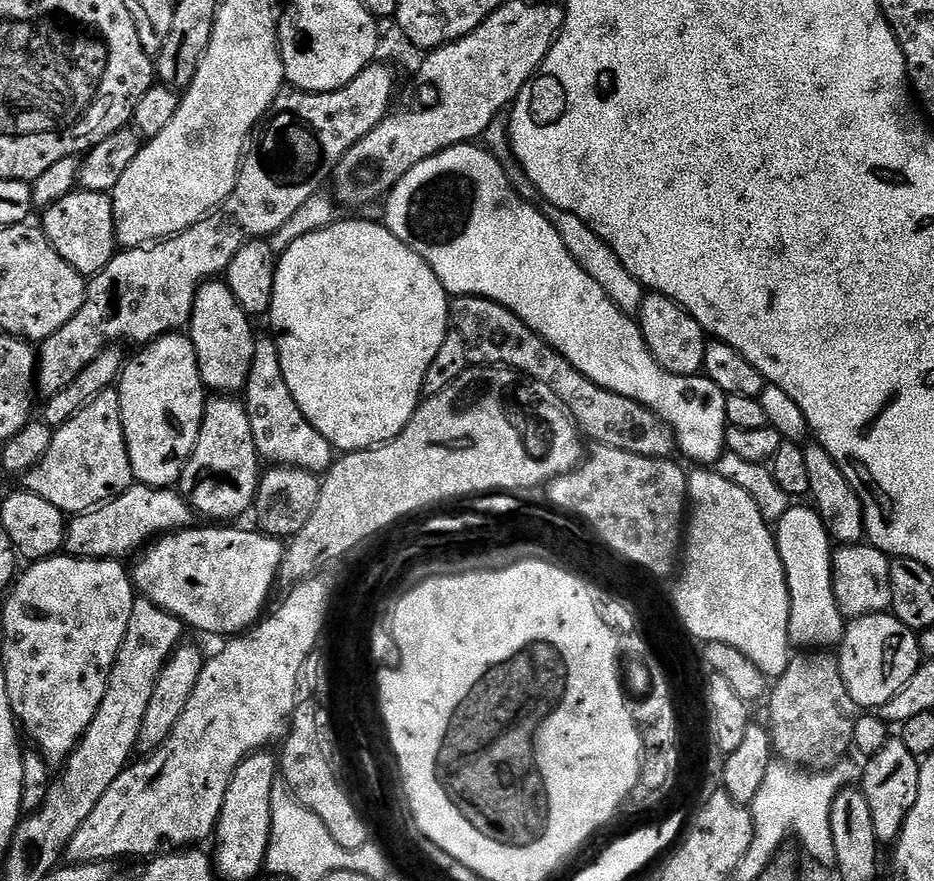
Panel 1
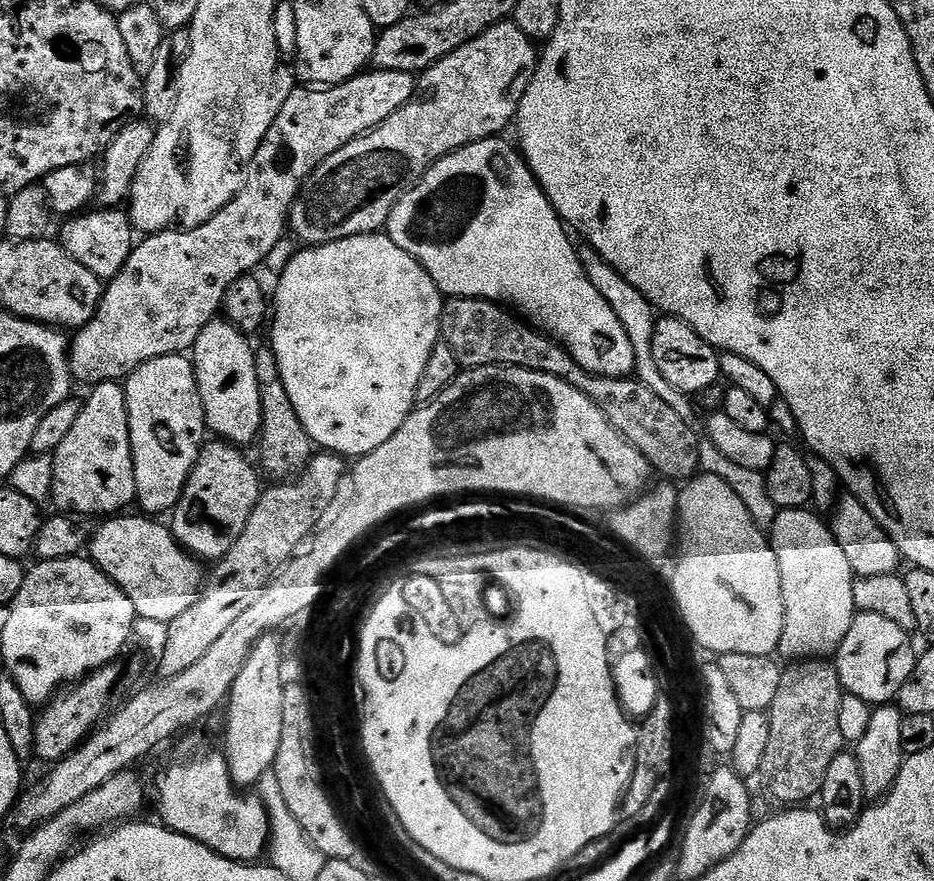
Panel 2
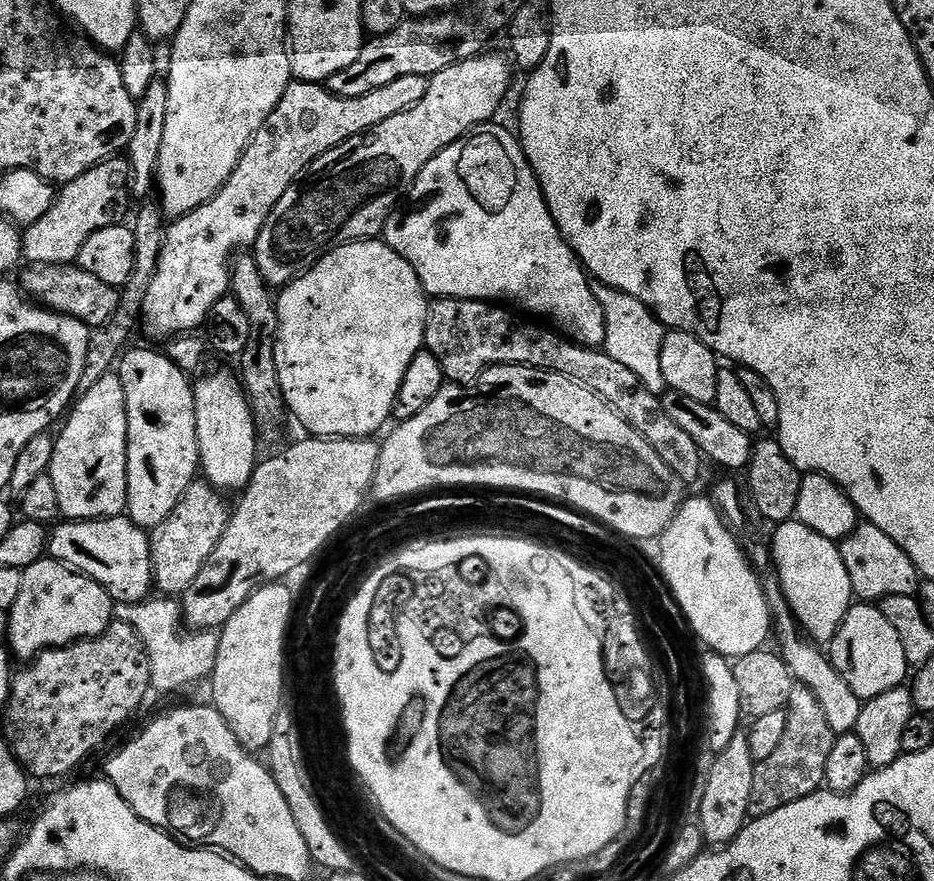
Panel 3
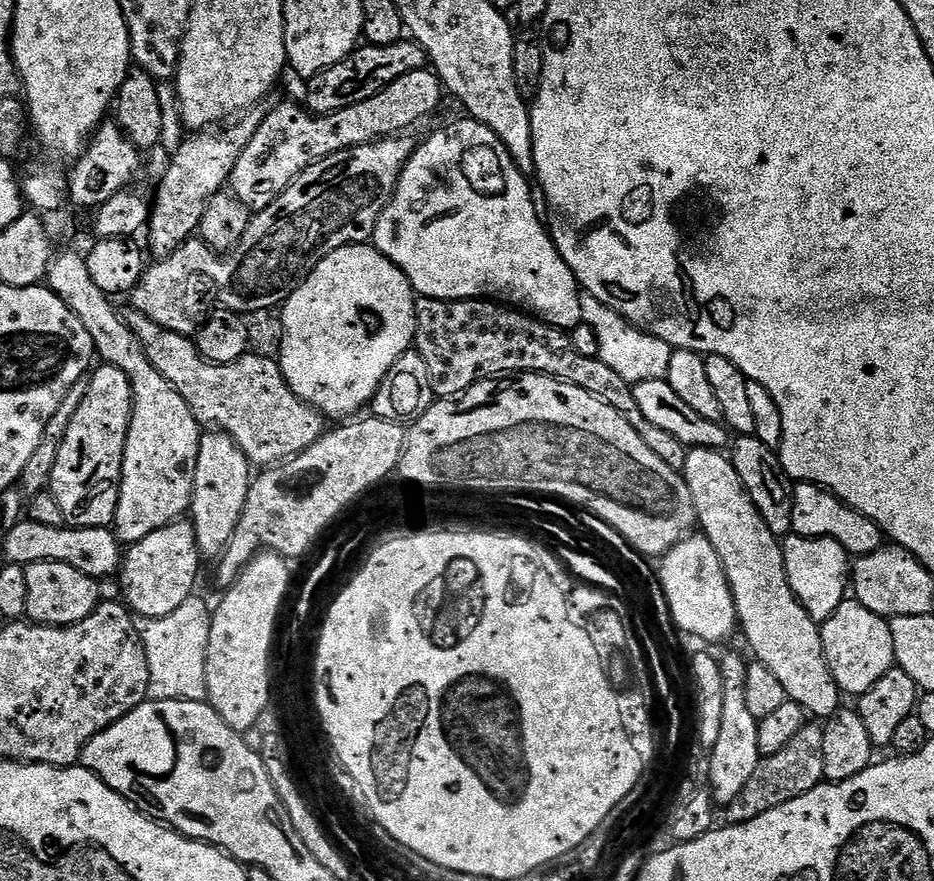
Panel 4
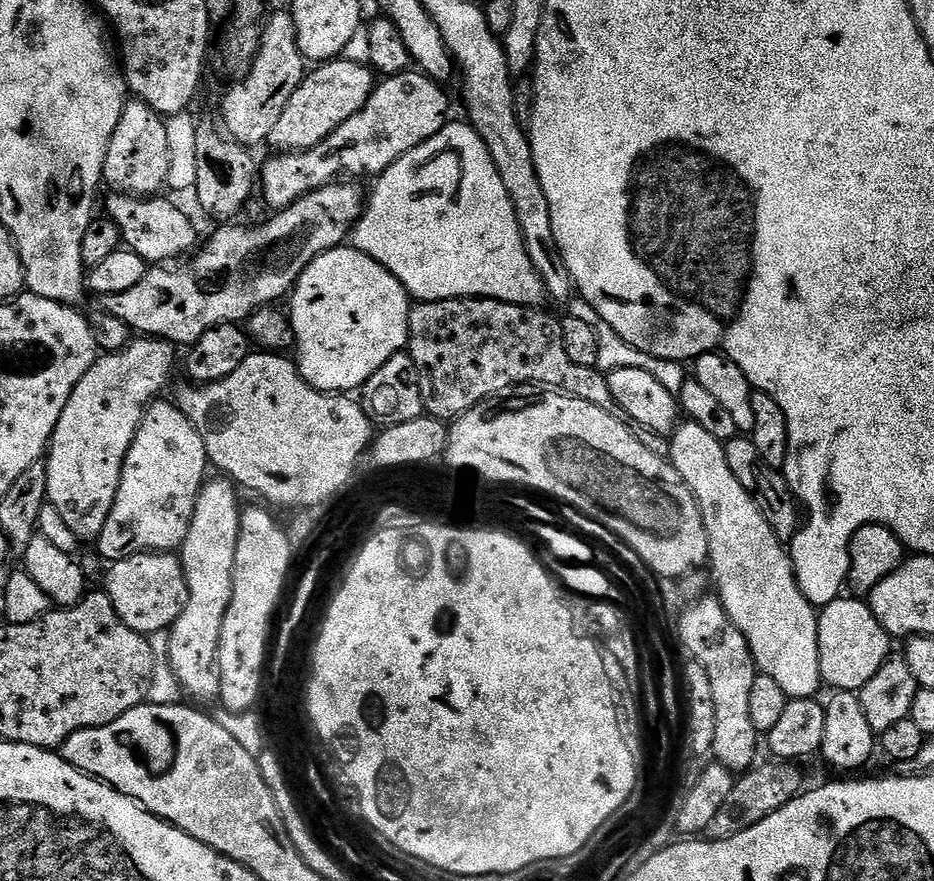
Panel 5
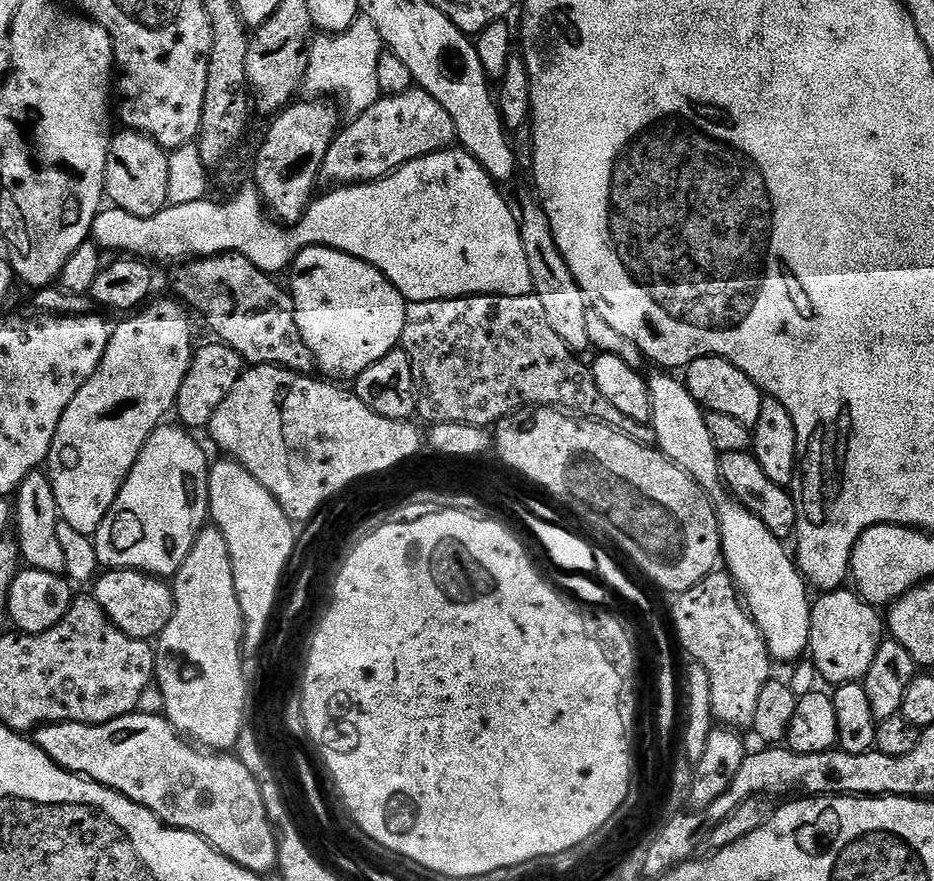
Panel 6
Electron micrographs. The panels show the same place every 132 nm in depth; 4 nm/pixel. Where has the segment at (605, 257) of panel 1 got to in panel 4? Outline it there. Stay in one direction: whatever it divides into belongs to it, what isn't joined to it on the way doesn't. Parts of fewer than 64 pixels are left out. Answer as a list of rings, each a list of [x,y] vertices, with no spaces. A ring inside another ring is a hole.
[[[582,295],[582,318],[587,327],[592,327],[596,335],[596,348],[599,358],[610,366],[621,378],[633,386],[651,380],[662,380],[667,377],[670,370],[670,358],[673,349],[662,338],[645,332],[642,328],[636,328],[620,312],[615,312],[606,302],[598,302],[598,298]]]

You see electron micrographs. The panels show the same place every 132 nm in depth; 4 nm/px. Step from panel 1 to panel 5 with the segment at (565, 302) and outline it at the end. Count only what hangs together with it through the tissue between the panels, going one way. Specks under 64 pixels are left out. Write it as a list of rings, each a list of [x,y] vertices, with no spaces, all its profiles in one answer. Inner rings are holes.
[[[449,122],[445,124],[442,130],[438,130],[438,134],[434,134],[434,138],[422,142],[422,146],[410,150],[405,156],[398,158],[398,162],[394,162],[386,171],[380,173],[378,179],[373,183],[377,184],[373,186],[372,192],[370,188],[370,195],[364,205],[364,213],[360,215],[356,227],[352,229],[351,247],[359,248],[367,256],[374,258],[383,268],[390,270],[390,274],[394,274],[394,278],[398,278],[398,282],[402,282],[409,297],[416,302],[479,298],[521,304],[527,308],[543,305],[545,303],[543,300],[546,300],[544,283],[538,270],[534,270],[534,266],[530,262],[530,254],[526,254],[526,246],[522,238],[522,230],[518,226],[514,202],[510,202],[510,194],[506,194],[506,186],[502,186],[502,177],[498,175],[498,166],[494,166],[494,158],[490,158],[490,150],[486,146],[486,142],[482,142],[480,135],[472,129],[471,123],[463,123]]]

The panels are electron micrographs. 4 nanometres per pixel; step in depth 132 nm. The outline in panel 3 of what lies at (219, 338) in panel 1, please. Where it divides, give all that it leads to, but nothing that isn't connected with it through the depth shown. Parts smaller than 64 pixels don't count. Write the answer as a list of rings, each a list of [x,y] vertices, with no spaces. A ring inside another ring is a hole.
[[[212,372],[209,376],[201,375],[194,384],[194,410],[196,411],[196,437],[200,451],[199,471],[203,479],[221,493],[239,493],[250,482],[258,463],[256,444],[258,433],[256,420],[252,417],[252,408],[248,405],[248,397],[237,377],[228,372]]]

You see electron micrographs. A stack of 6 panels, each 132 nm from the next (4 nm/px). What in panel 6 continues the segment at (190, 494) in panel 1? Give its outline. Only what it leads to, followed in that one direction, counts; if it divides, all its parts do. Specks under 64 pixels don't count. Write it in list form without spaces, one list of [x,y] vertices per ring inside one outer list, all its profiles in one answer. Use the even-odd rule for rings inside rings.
[[[129,568],[105,571],[95,581],[94,595],[98,606],[102,606],[110,622],[118,626],[122,634],[130,634],[130,638],[155,641],[162,634],[162,630],[166,630],[174,614],[174,598],[169,581],[152,576],[149,572],[135,572]]]

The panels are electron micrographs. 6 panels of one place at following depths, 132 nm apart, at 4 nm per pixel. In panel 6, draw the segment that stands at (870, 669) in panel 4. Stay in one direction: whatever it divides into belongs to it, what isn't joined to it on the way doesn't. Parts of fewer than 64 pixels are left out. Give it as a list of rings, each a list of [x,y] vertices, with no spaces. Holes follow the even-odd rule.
[[[837,590],[826,592],[811,601],[812,617],[810,618],[810,638],[808,646],[810,649],[811,663],[816,665],[817,673],[824,676],[832,683],[832,686],[841,684],[855,684],[863,681],[864,676],[870,670],[870,662],[874,662],[874,654],[878,654],[878,646],[886,632],[886,624],[873,605],[868,604],[857,595],[855,591]]]

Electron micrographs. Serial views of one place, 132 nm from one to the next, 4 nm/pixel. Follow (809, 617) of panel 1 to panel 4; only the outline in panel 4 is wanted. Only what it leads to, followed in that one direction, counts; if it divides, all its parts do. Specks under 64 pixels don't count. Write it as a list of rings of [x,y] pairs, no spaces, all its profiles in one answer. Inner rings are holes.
[[[790,534],[782,542],[784,568],[797,600],[817,622],[828,620],[846,599],[850,556],[840,543],[830,538],[808,539]]]

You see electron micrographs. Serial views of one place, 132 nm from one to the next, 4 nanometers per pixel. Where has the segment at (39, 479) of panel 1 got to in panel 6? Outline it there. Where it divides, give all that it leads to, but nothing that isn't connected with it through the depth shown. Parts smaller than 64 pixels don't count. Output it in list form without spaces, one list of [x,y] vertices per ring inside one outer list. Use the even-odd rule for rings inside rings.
[[[175,298],[155,300],[143,310],[121,319],[124,321],[117,328],[115,325],[111,329],[106,354],[102,354],[98,370],[90,374],[82,390],[78,390],[70,406],[66,406],[66,414],[62,414],[62,422],[58,422],[58,430],[50,446],[46,475],[52,481],[61,521],[69,524],[73,530],[78,530],[78,534],[95,537],[110,506],[114,506],[128,472],[134,462],[138,462],[142,446],[146,446],[152,431],[160,427],[167,417],[164,415],[167,412],[169,415],[175,409],[178,386],[182,386],[182,378],[186,378],[186,370],[192,361],[194,343],[192,344],[192,328],[188,325],[189,313],[185,305]]]

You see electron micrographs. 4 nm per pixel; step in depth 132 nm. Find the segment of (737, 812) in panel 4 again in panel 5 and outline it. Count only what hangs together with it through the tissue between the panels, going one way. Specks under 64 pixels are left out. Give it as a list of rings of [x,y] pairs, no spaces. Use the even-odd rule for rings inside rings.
[[[792,762],[771,763],[764,765],[761,763],[737,779],[734,790],[730,790],[730,794],[726,798],[726,803],[720,807],[718,815],[710,821],[706,833],[707,839],[734,838],[734,834],[742,834],[742,830],[750,830],[750,826],[762,822],[762,818],[774,814],[774,810],[782,810],[782,806],[786,806],[786,802],[790,802],[800,795],[805,784],[803,774],[796,769],[799,767]]]

